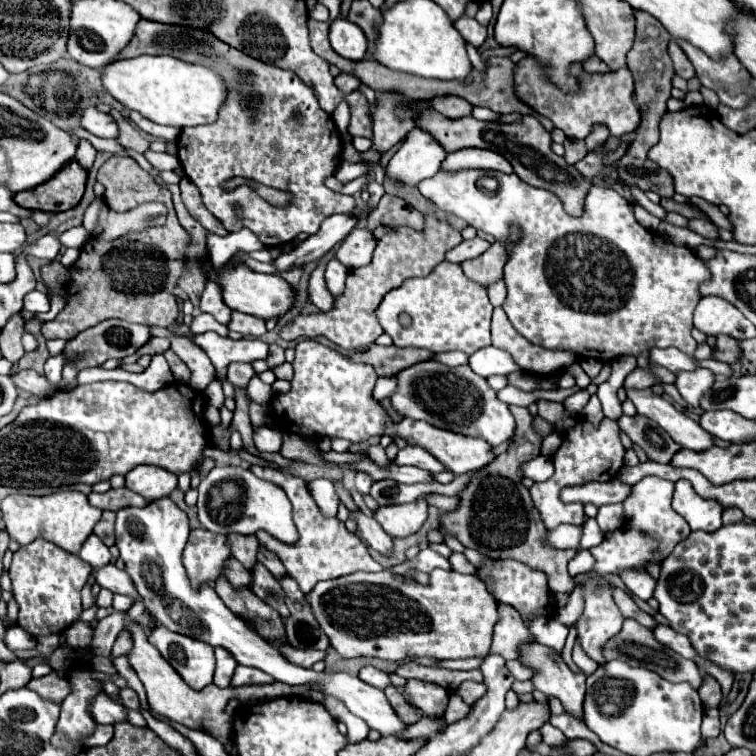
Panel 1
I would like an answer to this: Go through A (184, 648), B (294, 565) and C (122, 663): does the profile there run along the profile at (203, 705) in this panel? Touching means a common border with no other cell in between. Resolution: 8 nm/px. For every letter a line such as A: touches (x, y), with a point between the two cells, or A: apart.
A: touches (172, 666)
B: apart
C: touches (140, 682)

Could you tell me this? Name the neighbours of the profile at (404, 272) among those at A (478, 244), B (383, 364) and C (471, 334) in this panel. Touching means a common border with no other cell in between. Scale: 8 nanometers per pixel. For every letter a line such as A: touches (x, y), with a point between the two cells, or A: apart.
A: touches (451, 248)
B: touches (361, 350)
C: touches (399, 286)

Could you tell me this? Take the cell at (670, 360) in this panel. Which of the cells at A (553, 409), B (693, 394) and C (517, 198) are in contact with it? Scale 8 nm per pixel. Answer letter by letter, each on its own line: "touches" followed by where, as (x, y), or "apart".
A: apart
B: touches (687, 370)
C: touches (673, 347)

